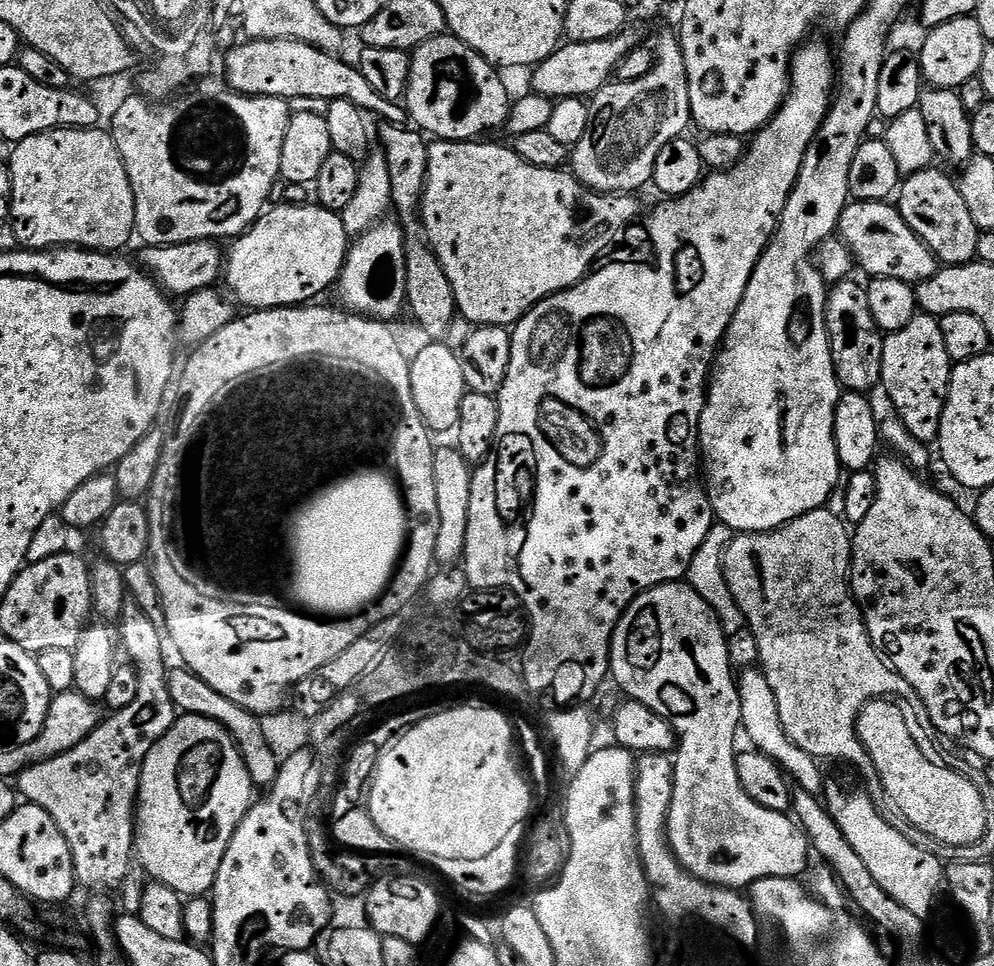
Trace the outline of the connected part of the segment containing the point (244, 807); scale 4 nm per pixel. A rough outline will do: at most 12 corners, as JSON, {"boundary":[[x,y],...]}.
{"boundary":[[181,715],[146,754],[134,856],[211,893],[254,803],[228,729]]}

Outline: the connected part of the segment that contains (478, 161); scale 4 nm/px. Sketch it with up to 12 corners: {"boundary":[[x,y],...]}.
{"boundary":[[428,144],[422,228],[473,326],[514,326],[637,223],[515,147]]}

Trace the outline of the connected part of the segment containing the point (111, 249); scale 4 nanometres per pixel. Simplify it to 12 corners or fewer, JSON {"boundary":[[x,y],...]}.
{"boundary":[[111,131],[12,149],[20,248],[119,253],[134,190]]}

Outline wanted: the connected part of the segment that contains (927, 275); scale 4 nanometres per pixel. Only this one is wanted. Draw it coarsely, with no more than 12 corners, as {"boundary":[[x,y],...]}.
{"boundary":[[852,202],[839,239],[869,277],[917,285],[936,255],[899,207]]}

